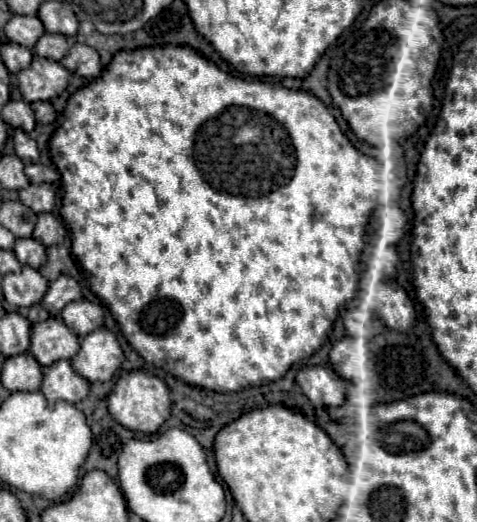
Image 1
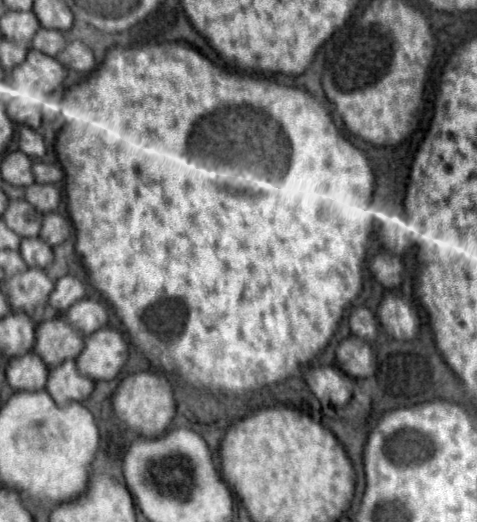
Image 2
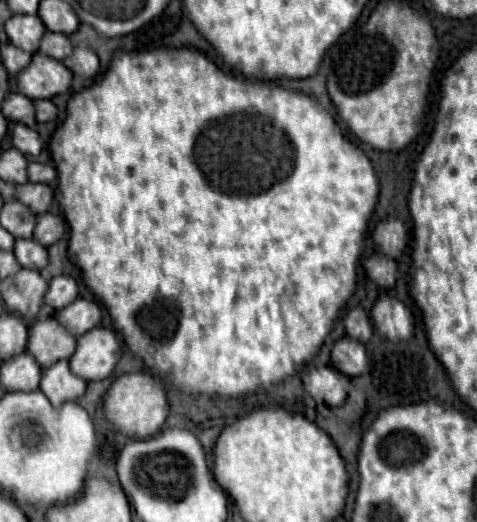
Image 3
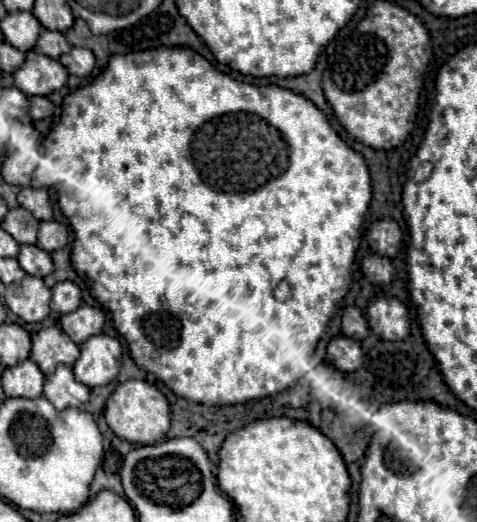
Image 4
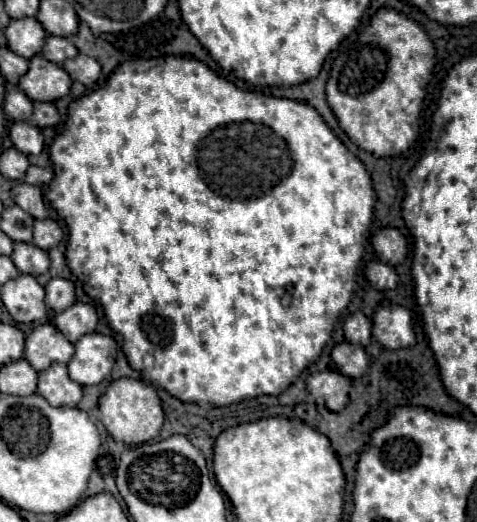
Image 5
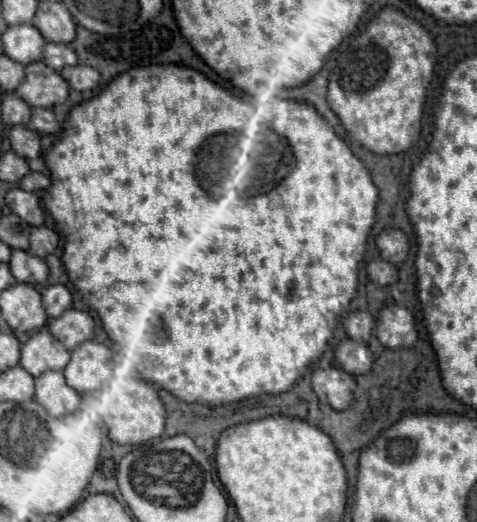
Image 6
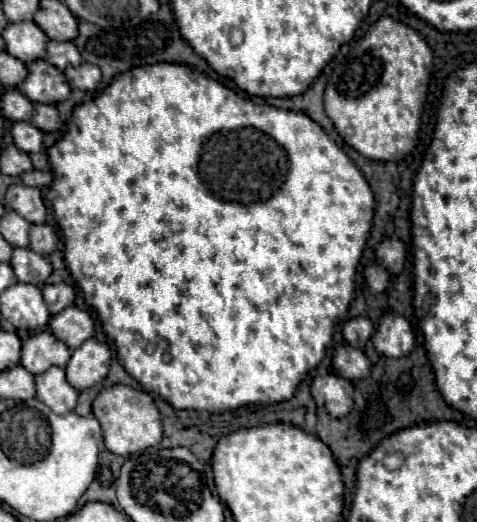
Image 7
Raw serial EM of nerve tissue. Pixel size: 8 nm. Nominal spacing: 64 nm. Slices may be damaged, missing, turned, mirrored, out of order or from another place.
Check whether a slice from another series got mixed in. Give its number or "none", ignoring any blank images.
none

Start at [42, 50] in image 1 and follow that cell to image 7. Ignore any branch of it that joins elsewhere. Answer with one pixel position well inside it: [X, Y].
[60, 54]

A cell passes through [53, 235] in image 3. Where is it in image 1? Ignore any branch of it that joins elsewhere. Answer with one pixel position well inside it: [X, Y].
[48, 232]

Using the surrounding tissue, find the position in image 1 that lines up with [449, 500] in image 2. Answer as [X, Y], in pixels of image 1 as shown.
[444, 493]

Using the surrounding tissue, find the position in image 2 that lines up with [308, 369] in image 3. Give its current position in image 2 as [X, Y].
[314, 371]

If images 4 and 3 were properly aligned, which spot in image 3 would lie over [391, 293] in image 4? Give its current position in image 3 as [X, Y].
[396, 297]

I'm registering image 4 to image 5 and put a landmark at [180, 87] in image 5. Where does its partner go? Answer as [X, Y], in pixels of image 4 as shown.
[175, 83]

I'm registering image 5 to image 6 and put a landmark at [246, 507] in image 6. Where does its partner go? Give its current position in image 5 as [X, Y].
[244, 511]

